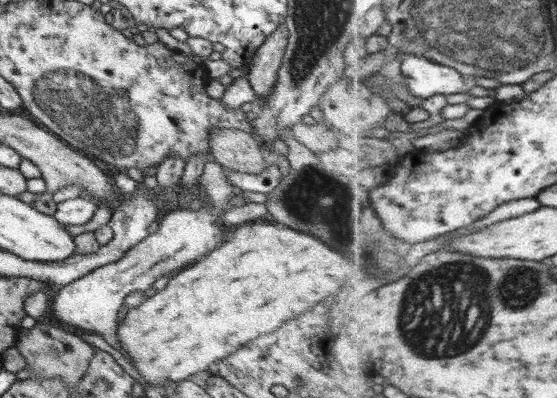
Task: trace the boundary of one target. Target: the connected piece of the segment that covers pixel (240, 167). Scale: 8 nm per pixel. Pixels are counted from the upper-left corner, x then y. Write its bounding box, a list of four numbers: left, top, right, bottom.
[210,128,268,175]

